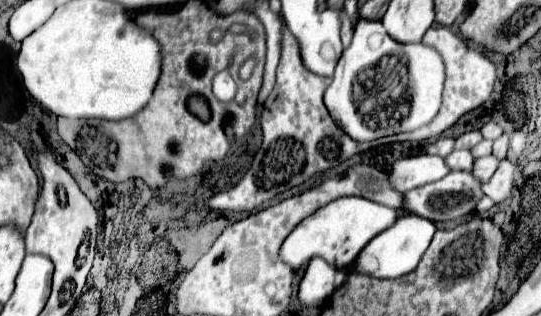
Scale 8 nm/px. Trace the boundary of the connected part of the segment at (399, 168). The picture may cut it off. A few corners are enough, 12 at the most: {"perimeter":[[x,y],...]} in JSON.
{"perimeter":[[443,157],[397,159],[389,185],[399,193],[433,183],[449,173]]}

